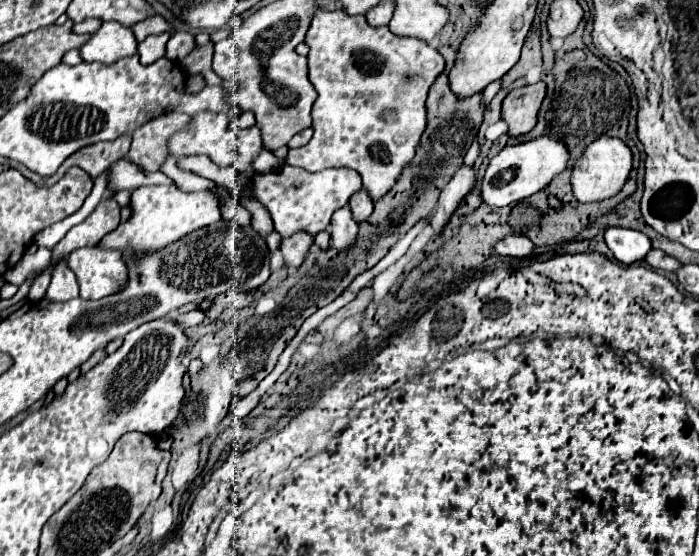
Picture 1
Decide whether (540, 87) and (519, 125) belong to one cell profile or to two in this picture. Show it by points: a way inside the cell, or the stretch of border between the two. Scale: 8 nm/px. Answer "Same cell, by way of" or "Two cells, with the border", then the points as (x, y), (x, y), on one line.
Same cell, by way of (529, 108)

